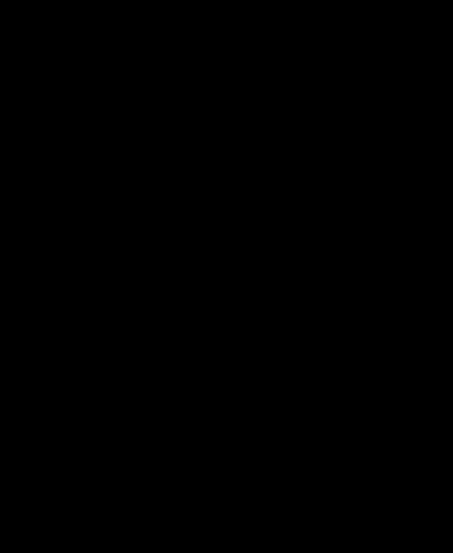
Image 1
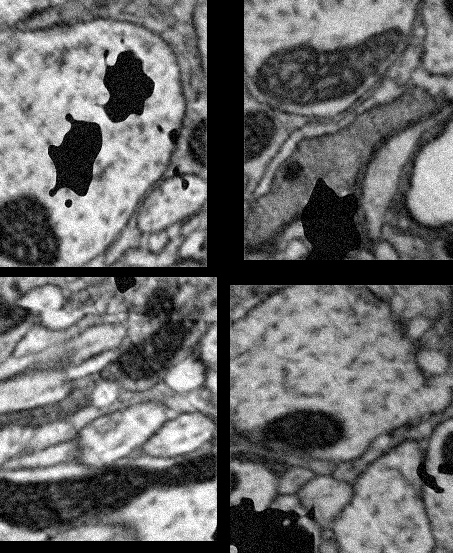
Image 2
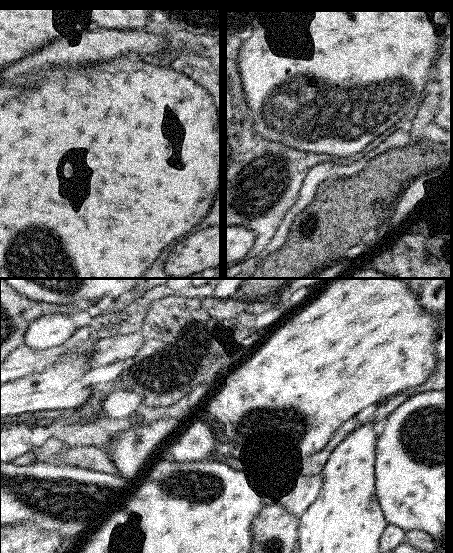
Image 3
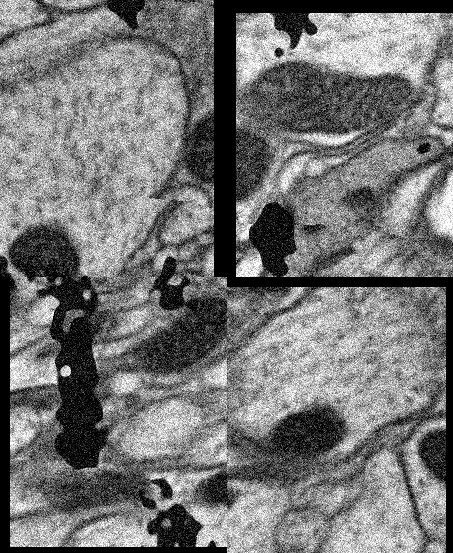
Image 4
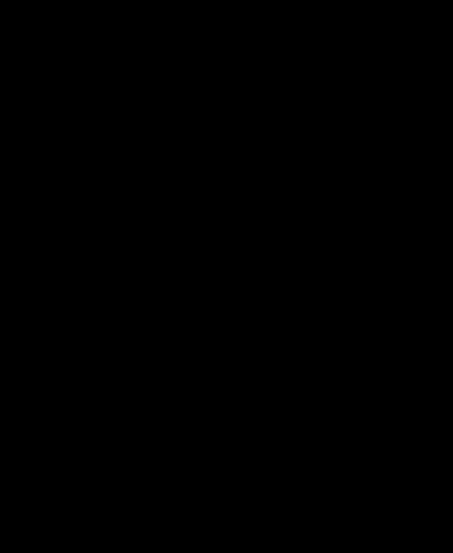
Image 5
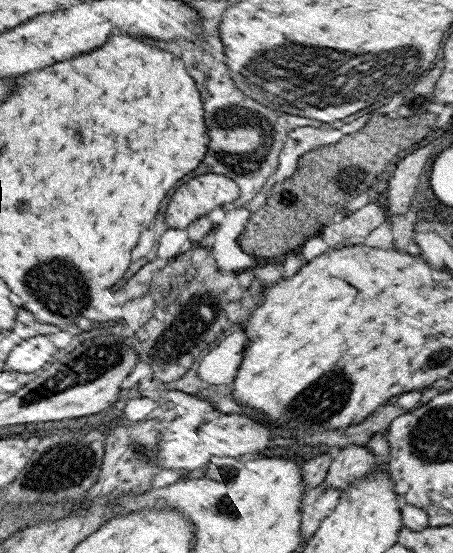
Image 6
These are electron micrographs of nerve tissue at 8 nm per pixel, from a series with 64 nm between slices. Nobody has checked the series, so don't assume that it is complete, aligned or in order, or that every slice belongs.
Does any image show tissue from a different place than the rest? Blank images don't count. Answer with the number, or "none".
none

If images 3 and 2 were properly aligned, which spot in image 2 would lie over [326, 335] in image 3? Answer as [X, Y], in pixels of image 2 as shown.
[339, 342]

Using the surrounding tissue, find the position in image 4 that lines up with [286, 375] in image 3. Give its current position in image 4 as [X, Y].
[320, 382]

